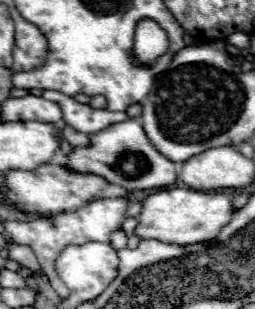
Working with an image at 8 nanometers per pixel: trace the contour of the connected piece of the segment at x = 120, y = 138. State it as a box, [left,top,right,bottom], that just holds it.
[69,118,177,190]

